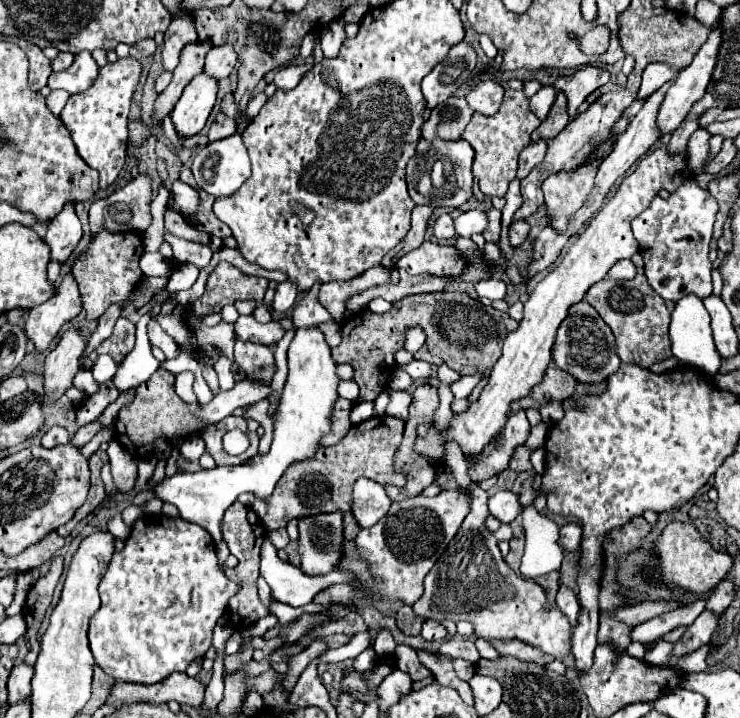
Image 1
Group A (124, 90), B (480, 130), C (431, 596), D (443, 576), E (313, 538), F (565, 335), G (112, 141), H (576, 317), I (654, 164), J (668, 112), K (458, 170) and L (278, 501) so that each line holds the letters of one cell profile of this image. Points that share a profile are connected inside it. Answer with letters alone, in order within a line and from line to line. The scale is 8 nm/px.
A G
B
C D
E
F H
I
J
K
L

